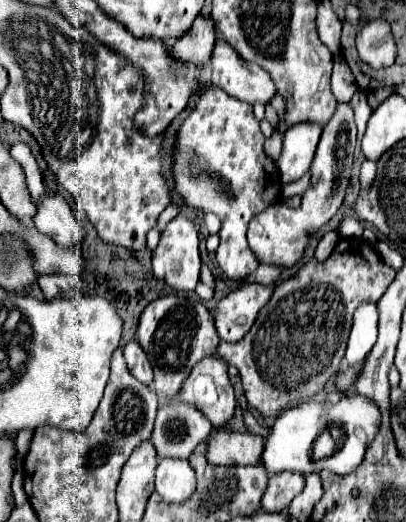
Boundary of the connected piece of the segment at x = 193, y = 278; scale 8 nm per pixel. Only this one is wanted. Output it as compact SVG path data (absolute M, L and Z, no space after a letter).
M180 213L174 217L160 233L160 243L152 251L152 271L158 279L162 279L168 287L178 291L194 291L200 281L200 253L198 253L198 231L194 223Z

